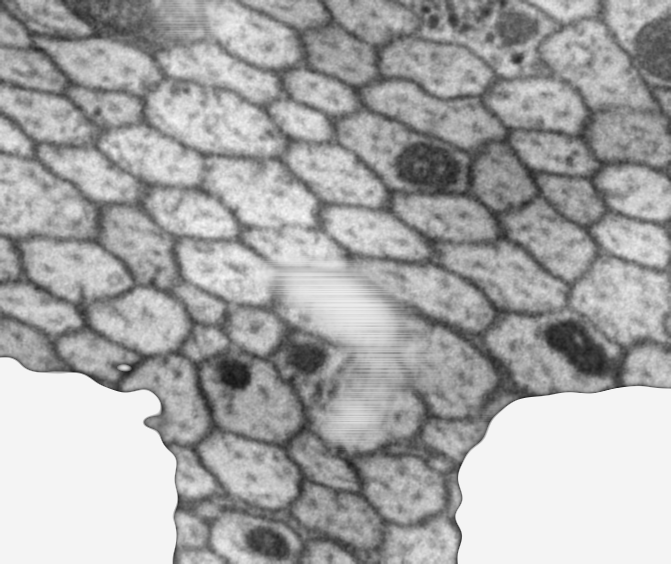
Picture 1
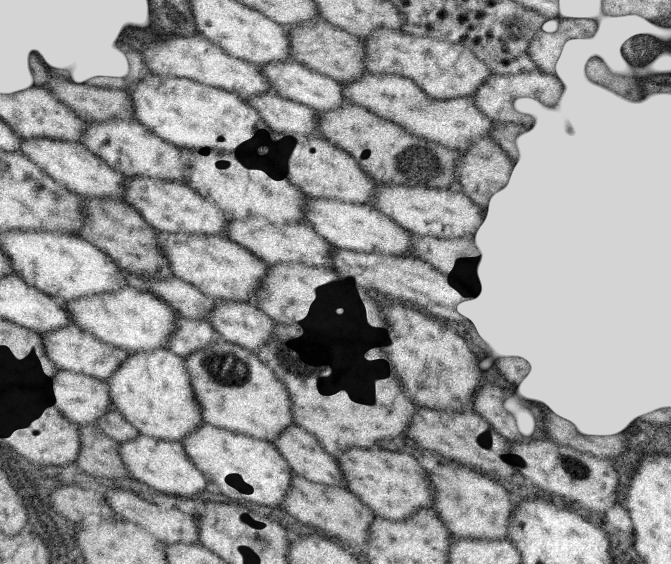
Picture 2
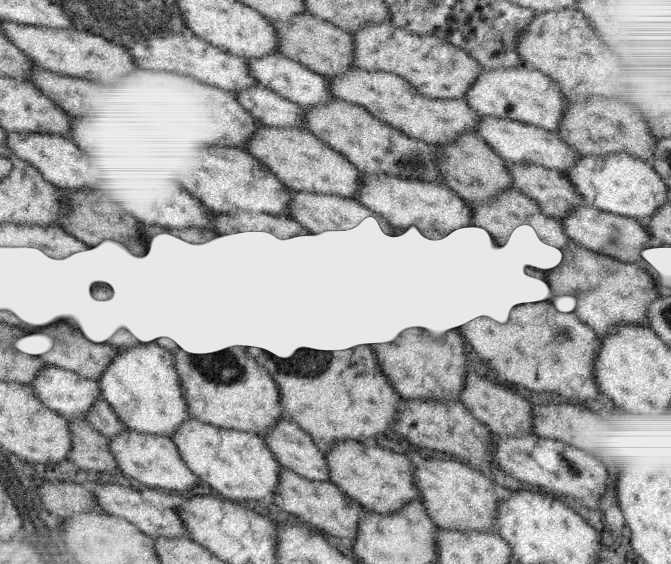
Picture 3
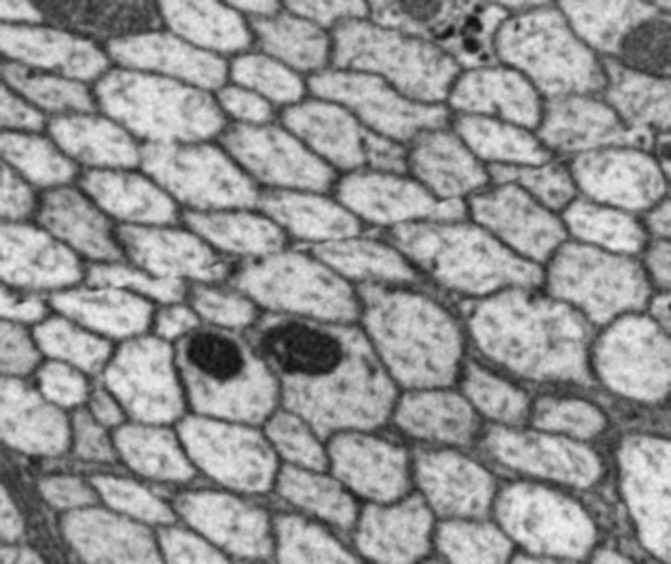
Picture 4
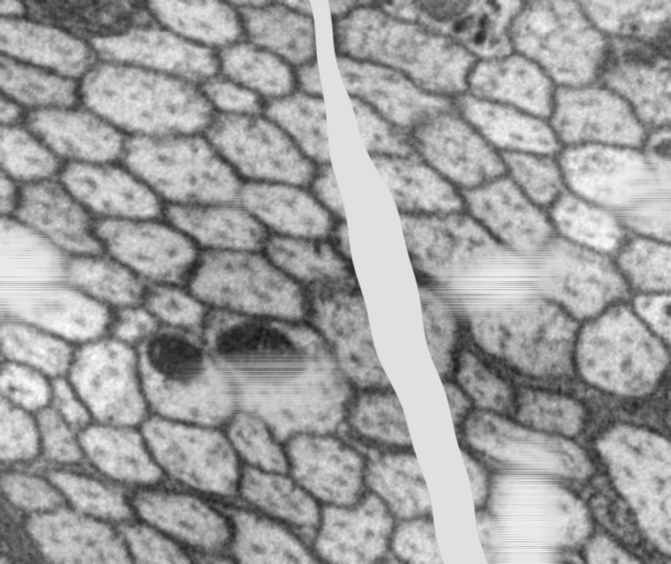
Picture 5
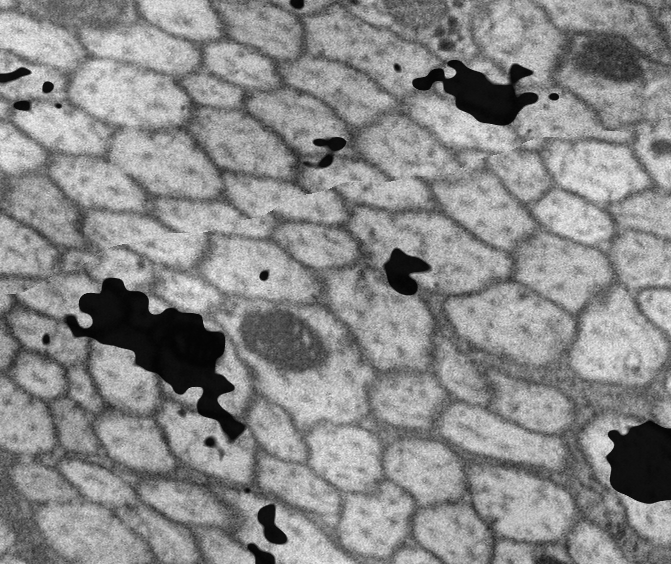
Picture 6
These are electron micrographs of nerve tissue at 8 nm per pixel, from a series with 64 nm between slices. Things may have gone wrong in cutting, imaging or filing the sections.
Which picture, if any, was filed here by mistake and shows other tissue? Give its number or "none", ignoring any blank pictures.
none

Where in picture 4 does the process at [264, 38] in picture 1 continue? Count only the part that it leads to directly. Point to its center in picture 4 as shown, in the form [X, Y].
[199, 19]

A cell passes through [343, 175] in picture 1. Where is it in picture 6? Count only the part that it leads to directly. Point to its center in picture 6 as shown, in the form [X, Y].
[234, 141]

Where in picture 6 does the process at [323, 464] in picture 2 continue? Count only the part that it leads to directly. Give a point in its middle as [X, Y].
[275, 432]

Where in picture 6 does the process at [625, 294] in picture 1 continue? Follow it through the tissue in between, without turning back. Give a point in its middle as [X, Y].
[567, 274]

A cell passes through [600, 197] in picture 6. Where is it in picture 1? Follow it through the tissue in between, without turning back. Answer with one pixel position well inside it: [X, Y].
[632, 189]

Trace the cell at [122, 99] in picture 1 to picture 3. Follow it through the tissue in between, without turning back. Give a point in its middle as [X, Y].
[79, 97]

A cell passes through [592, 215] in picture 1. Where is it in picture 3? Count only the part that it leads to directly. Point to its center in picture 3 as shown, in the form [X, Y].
[553, 194]

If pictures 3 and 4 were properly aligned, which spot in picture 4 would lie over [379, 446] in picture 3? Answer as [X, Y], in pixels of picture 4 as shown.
[390, 443]

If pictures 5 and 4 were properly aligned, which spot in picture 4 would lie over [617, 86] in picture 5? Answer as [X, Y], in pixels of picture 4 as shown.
[592, 92]

